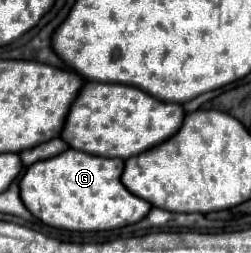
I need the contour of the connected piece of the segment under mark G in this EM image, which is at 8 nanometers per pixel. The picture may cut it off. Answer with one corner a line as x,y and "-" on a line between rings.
67,149
51,159
33,163
19,181
25,207
45,225
67,231
107,231
141,221
151,203
131,195
121,183
123,159
97,157

